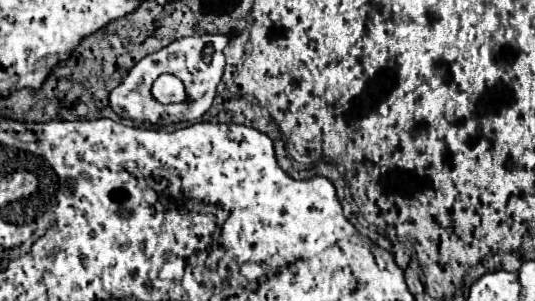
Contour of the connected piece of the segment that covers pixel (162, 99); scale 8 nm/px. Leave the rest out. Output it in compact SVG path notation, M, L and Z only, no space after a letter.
M159 75L151 85L151 95L159 103L185 103L187 93L179 77L175 75Z

